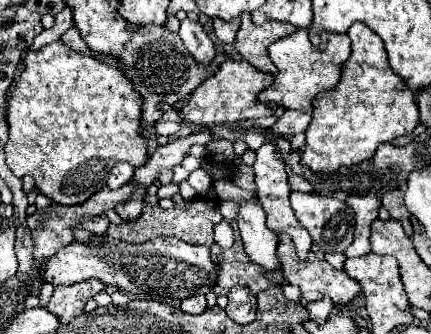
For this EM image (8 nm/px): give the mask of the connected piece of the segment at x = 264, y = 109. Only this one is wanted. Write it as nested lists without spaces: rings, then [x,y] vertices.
[[[225,60],[211,78],[207,78],[201,86],[197,86],[191,92],[189,104],[181,110],[181,118],[193,124],[213,126],[213,124],[233,124],[241,120],[253,120],[259,116],[271,116],[275,112],[275,106],[271,104],[267,106],[257,100],[257,94],[265,90],[271,82],[273,82],[271,74],[253,68],[247,60]]]

